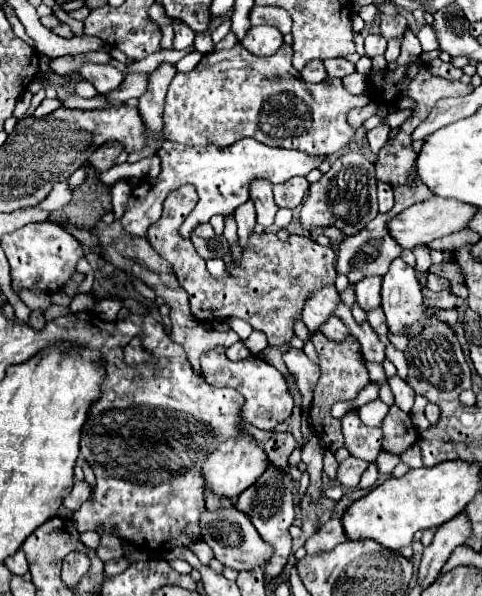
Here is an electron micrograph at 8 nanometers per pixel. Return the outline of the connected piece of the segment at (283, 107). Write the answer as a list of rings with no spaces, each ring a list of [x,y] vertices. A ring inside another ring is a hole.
[[[236,44],[226,52],[204,54],[200,64],[190,72],[176,72],[168,86],[164,104],[164,136],[172,142],[186,146],[216,146],[226,148],[244,136],[256,138],[258,142],[274,148],[300,150],[308,156],[330,156],[348,146],[354,136],[354,128],[348,126],[346,114],[352,108],[363,108],[370,99],[363,95],[350,94],[342,86],[342,78],[326,78],[320,84],[306,84],[298,70],[292,66],[292,46],[282,44],[276,54],[258,58],[250,54],[242,44]]]

